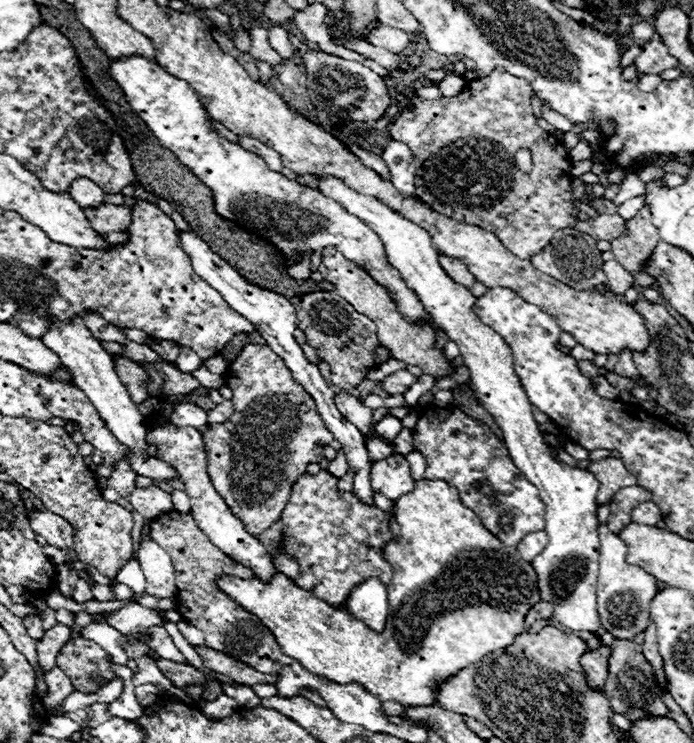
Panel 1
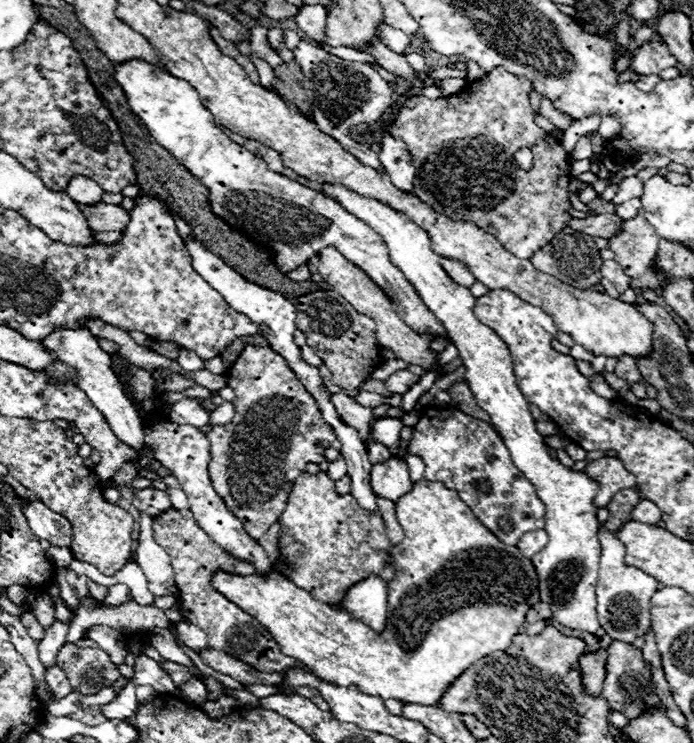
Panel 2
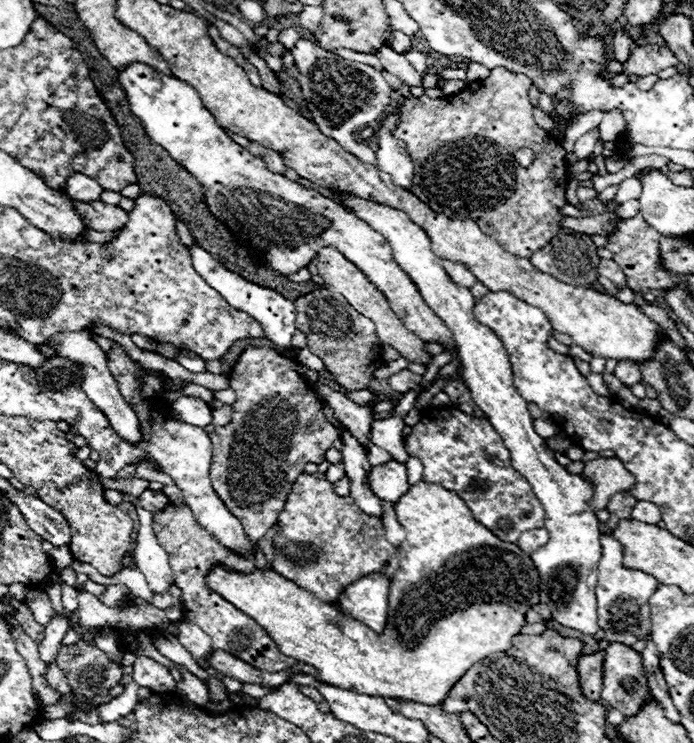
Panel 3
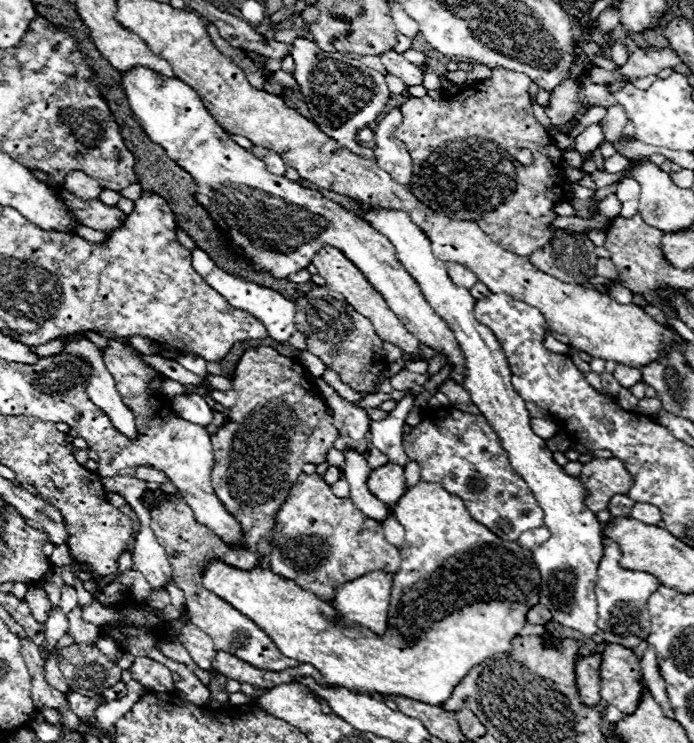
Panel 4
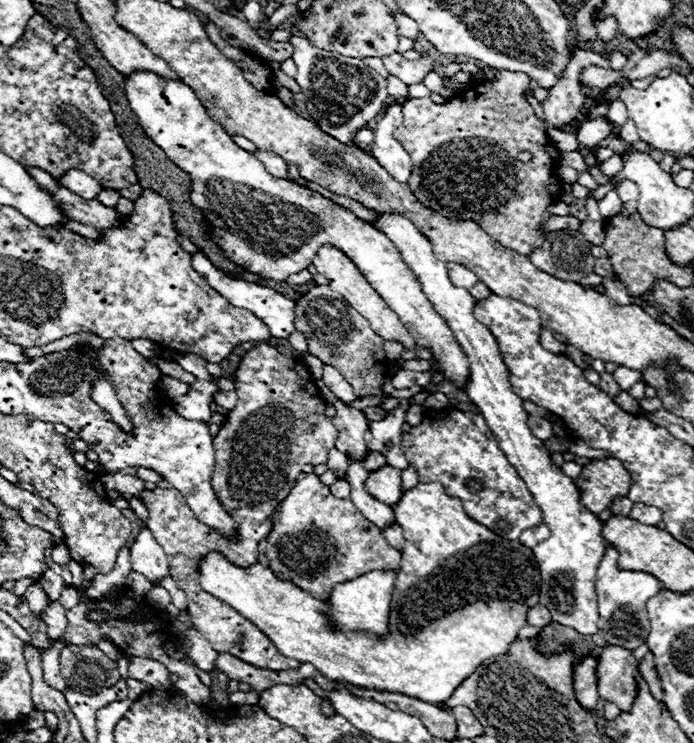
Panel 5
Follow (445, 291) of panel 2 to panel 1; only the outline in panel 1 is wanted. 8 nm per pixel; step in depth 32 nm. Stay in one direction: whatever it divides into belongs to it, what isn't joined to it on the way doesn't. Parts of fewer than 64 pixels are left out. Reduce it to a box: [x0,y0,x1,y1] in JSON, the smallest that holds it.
[320,178,600,632]

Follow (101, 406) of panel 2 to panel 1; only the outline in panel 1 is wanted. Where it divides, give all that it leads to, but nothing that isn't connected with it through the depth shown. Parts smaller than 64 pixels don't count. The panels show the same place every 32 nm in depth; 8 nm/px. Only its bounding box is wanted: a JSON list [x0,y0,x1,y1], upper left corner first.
[42,318,176,482]

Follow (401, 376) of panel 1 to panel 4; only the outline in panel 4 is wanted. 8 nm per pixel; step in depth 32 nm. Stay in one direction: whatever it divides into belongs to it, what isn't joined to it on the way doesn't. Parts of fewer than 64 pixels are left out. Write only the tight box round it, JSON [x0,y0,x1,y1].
[390,370,428,390]

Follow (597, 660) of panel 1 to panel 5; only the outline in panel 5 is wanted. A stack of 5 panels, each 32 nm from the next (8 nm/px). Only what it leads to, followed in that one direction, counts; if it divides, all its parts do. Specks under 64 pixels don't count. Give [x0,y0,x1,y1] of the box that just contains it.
[574,658,600,710]

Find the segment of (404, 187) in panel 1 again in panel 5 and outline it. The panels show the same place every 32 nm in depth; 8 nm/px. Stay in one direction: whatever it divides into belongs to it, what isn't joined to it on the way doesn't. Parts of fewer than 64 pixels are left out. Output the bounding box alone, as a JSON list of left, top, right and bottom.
[372,104,412,182]

